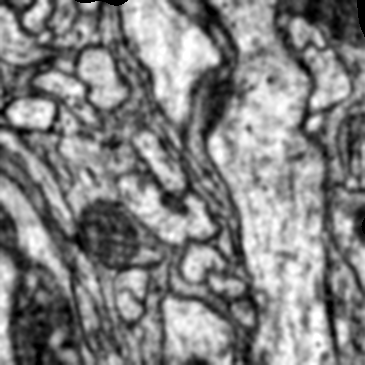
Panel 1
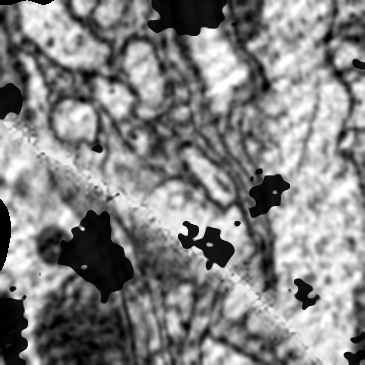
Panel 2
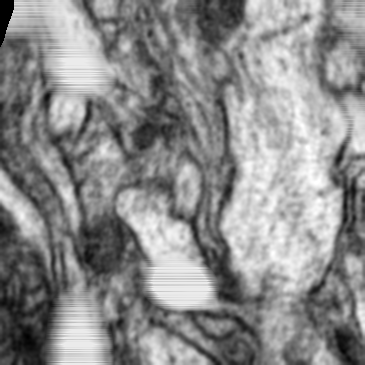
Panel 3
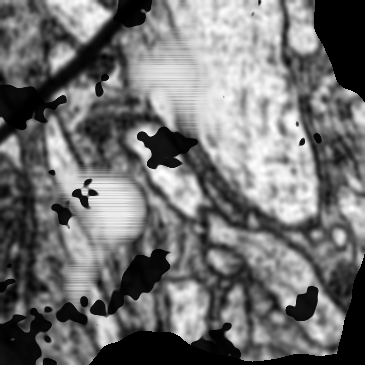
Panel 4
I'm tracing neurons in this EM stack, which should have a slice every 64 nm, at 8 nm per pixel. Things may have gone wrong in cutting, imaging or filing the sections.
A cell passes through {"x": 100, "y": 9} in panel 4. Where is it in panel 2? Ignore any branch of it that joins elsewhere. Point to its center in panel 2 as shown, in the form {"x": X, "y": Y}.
{"x": 49, "y": 22}

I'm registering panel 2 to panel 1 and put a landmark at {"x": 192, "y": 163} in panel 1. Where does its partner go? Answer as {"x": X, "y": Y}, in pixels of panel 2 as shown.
{"x": 236, "y": 172}

